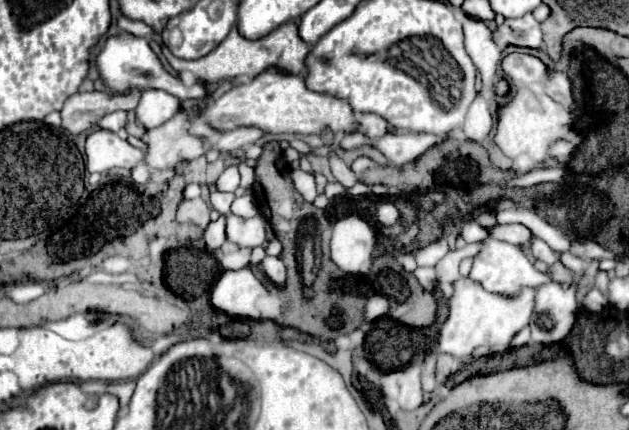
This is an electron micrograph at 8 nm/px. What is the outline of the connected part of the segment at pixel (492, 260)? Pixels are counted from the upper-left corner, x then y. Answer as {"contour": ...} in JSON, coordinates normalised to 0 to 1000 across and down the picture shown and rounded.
{"contour":[[[781,551],[771,560],[768,579],[758,588],[746,644],[752,653],[765,658],[765,667],[771,667],[771,677],[790,681],[790,686],[809,686],[809,691],[822,686],[822,677],[828,677],[831,667],[851,667],[851,663],[870,658],[870,644],[847,621],[847,612],[831,593],[831,584],[825,574],[803,565],[803,560],[781,556]]]}

